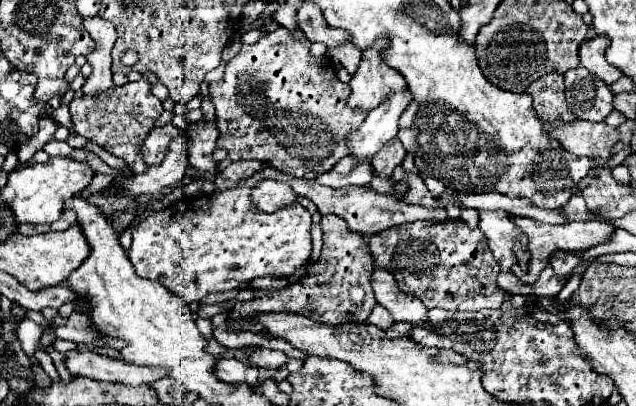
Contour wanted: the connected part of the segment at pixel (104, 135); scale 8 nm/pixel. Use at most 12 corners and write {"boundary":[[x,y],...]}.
{"boundary":[[148,79],[80,95],[72,129],[146,171],[140,145],[162,101]]}

